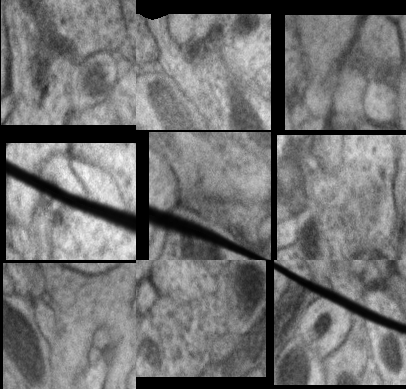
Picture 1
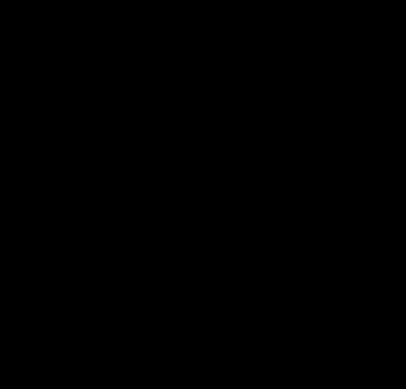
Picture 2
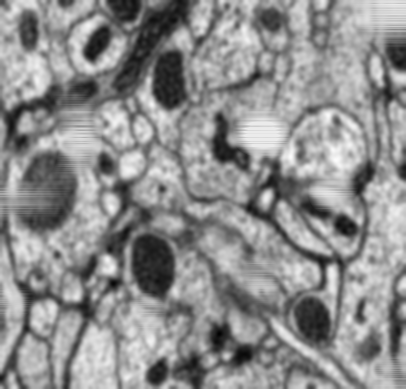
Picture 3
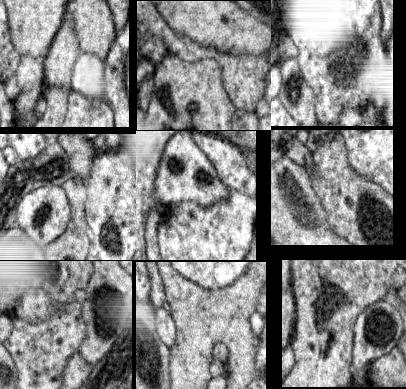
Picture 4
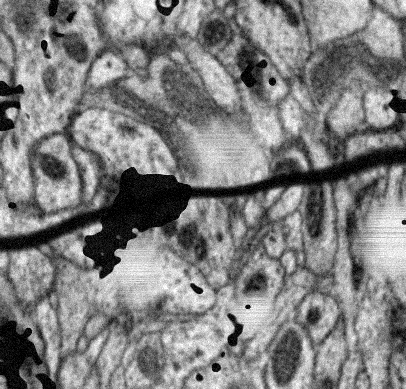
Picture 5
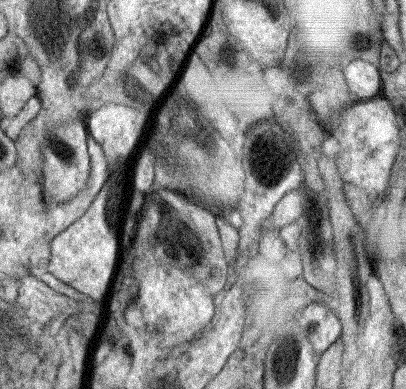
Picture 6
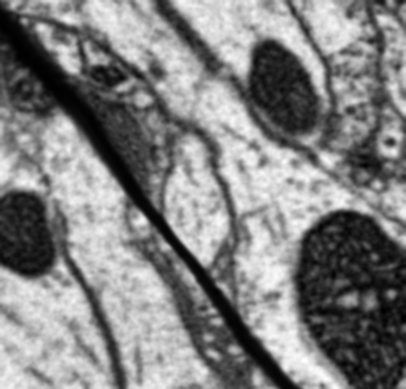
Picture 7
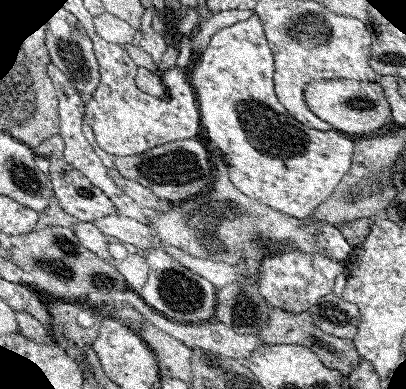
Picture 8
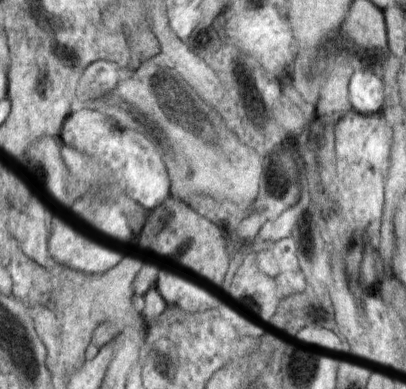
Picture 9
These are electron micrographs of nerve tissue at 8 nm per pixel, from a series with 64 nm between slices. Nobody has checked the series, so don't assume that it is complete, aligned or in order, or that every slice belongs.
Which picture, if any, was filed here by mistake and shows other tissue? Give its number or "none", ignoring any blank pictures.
7

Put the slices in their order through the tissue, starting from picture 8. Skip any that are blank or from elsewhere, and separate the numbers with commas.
8, 6, 5, 9, 1, 4, 3

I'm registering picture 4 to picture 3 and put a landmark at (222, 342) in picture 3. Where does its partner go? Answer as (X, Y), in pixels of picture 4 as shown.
(304, 156)

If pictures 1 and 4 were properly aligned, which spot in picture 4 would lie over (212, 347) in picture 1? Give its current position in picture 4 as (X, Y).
(74, 368)

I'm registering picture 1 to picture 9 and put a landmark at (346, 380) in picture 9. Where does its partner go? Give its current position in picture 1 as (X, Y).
(336, 378)

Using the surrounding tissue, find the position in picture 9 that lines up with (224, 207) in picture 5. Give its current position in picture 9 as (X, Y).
(217, 227)

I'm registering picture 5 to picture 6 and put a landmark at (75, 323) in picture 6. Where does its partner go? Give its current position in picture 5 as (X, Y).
(57, 299)

